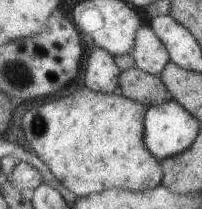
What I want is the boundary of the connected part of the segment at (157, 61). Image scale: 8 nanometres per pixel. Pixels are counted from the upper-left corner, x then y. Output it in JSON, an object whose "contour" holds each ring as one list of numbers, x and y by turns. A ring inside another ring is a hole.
{"contour":[[141,26,135,36,135,45,130,52,141,71,157,75,170,62,170,55,151,26]]}

